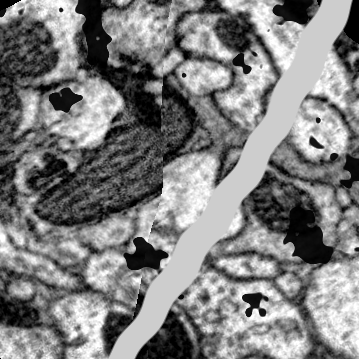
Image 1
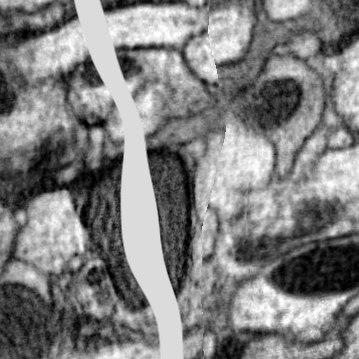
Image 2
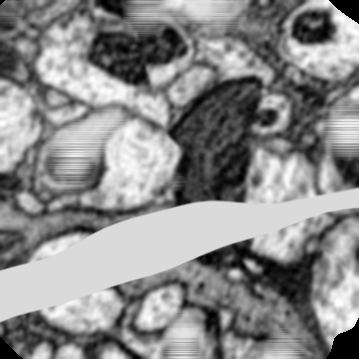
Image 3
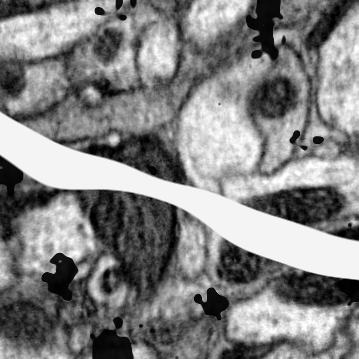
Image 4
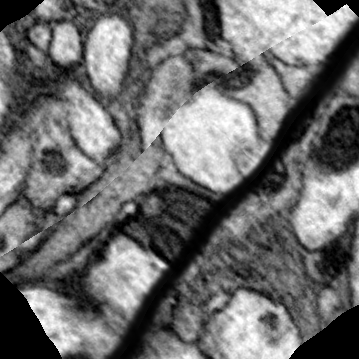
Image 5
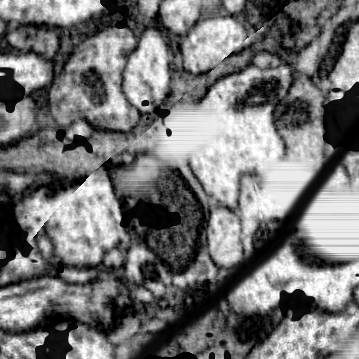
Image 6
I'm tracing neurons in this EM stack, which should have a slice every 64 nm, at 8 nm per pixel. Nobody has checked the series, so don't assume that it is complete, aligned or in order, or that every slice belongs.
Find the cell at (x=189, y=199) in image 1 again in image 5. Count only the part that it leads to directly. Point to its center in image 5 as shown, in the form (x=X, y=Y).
(x=201, y=130)

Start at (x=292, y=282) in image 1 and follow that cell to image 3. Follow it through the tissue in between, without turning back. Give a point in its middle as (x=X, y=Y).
(x=56, y=98)

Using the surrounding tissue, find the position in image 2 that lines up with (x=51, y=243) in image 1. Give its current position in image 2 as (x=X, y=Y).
(x=190, y=311)

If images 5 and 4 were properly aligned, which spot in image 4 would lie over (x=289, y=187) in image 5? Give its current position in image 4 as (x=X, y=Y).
(x=250, y=285)

